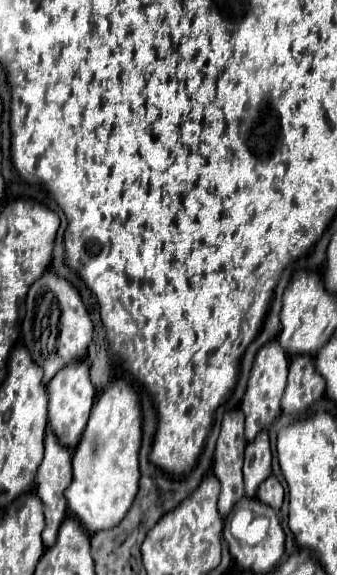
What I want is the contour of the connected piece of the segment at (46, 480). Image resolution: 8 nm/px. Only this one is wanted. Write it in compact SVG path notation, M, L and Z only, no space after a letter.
M53 432L45 436L45 458L37 468L37 496L45 504L43 544L51 546L55 534L67 516L65 490L71 484L71 450L59 442Z

